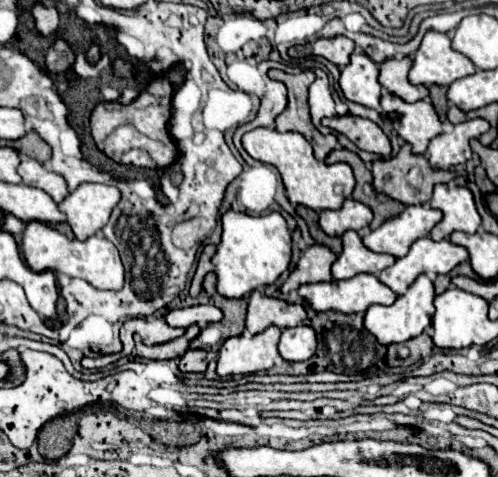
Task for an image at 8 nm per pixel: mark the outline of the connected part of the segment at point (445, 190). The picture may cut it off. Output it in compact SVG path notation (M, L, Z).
M436 184L430 206L442 210L444 214L444 218L430 232L432 240L444 240L456 230L474 234L480 228L480 214L474 206L472 192L464 186Z

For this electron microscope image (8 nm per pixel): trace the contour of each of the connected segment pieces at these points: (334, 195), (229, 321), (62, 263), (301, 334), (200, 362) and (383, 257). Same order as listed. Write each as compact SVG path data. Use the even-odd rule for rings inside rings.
M256 128L242 136L244 150L260 162L272 164L278 168L288 200L298 206L308 206L316 212L320 210L338 210L354 190L354 176L348 164L324 164L318 162L312 154L312 146L302 134L296 132L276 132L274 128Z
M218 292L212 294L212 302L224 312L222 322L216 324L220 328L220 332L222 332L222 340L242 334L248 302L244 298L224 298Z
M28 222L22 240L22 254L34 272L42 270L62 272L72 278L82 278L98 290L120 290L124 284L124 268L120 262L120 254L116 246L106 240L102 228L88 240L80 242L76 238L74 240L66 238L64 234L60 234L58 230L44 222Z
M294 326L284 328L280 338L280 356L288 362L302 362L308 360L316 352L316 334L310 326Z
M188 350L178 362L178 368L182 372L204 372L206 366L208 366L208 360L204 350Z
M354 230L344 232L342 242L344 242L344 250L332 264L334 280L346 280L360 272L378 276L380 270L384 270L396 262L396 258L390 254L376 254L376 252L368 250Z

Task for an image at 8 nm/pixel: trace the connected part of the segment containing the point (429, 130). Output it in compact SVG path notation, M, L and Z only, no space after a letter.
M384 92L380 98L380 106L384 116L392 122L394 130L408 144L412 144L412 152L416 154L424 154L428 142L442 132L442 122L434 106L426 100L408 104L402 98Z

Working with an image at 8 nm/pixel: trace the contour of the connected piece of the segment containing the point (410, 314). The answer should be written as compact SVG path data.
M420 274L414 284L408 288L406 294L398 296L394 304L390 306L380 306L374 304L366 310L364 316L364 326L368 332L372 332L376 336L376 340L380 344L394 344L394 342L406 342L418 334L422 334L422 330L426 326L430 326L432 322L432 314L434 314L434 286L430 282L430 278L426 274Z

